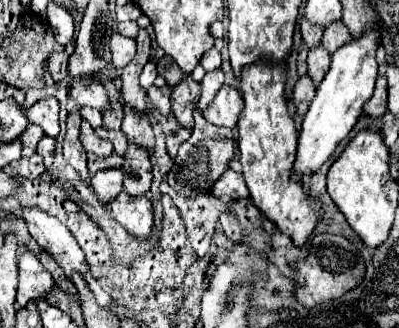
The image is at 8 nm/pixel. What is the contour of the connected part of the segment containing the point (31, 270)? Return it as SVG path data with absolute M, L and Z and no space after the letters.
M30 251L20 255L20 283L18 283L18 307L24 307L30 299L40 299L54 287L54 279L48 269Z

